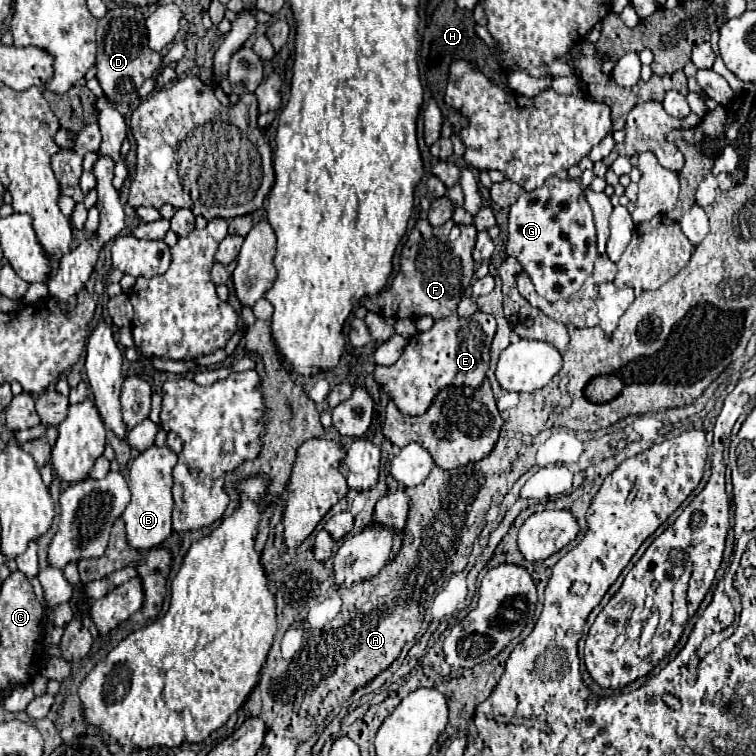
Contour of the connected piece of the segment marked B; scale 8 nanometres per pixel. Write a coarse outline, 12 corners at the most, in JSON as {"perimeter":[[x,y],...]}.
{"perimeter":[[143,451],[129,469],[123,513],[135,551],[171,533],[171,471],[177,455]]}

